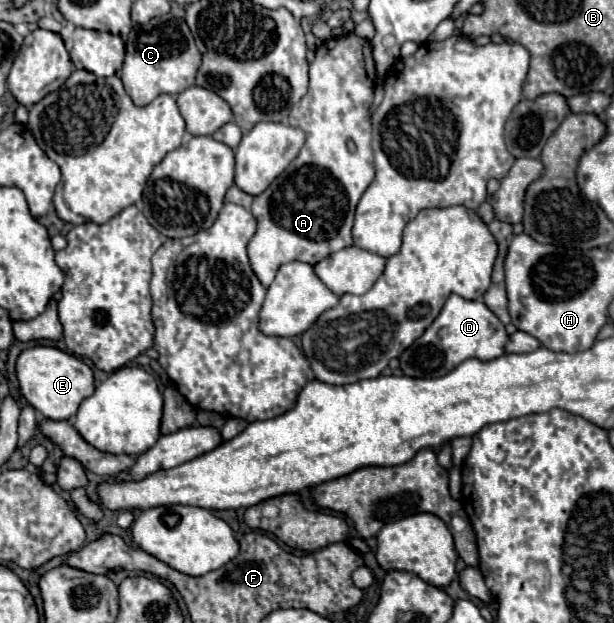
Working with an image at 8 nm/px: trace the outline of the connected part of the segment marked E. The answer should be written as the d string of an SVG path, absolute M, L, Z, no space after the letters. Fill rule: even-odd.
M36 345L24 349L16 361L16 377L20 383L20 393L26 397L26 401L52 421L64 421L72 417L82 399L94 393L92 369L82 359L68 355L56 347Z

